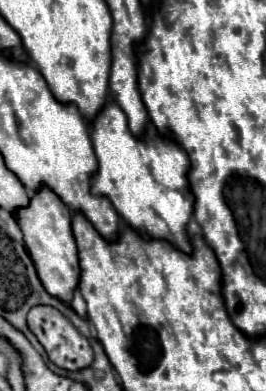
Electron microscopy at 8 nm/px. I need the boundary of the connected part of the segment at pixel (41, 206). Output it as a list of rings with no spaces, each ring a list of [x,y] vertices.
[[[41,189],[39,193],[31,195],[31,201],[25,209],[17,211],[17,223],[23,231],[27,249],[31,253],[31,259],[37,267],[37,275],[53,297],[57,297],[63,303],[71,303],[75,289],[79,287],[79,251],[73,237],[73,213],[67,205],[61,203],[61,199],[51,193],[49,189]]]

